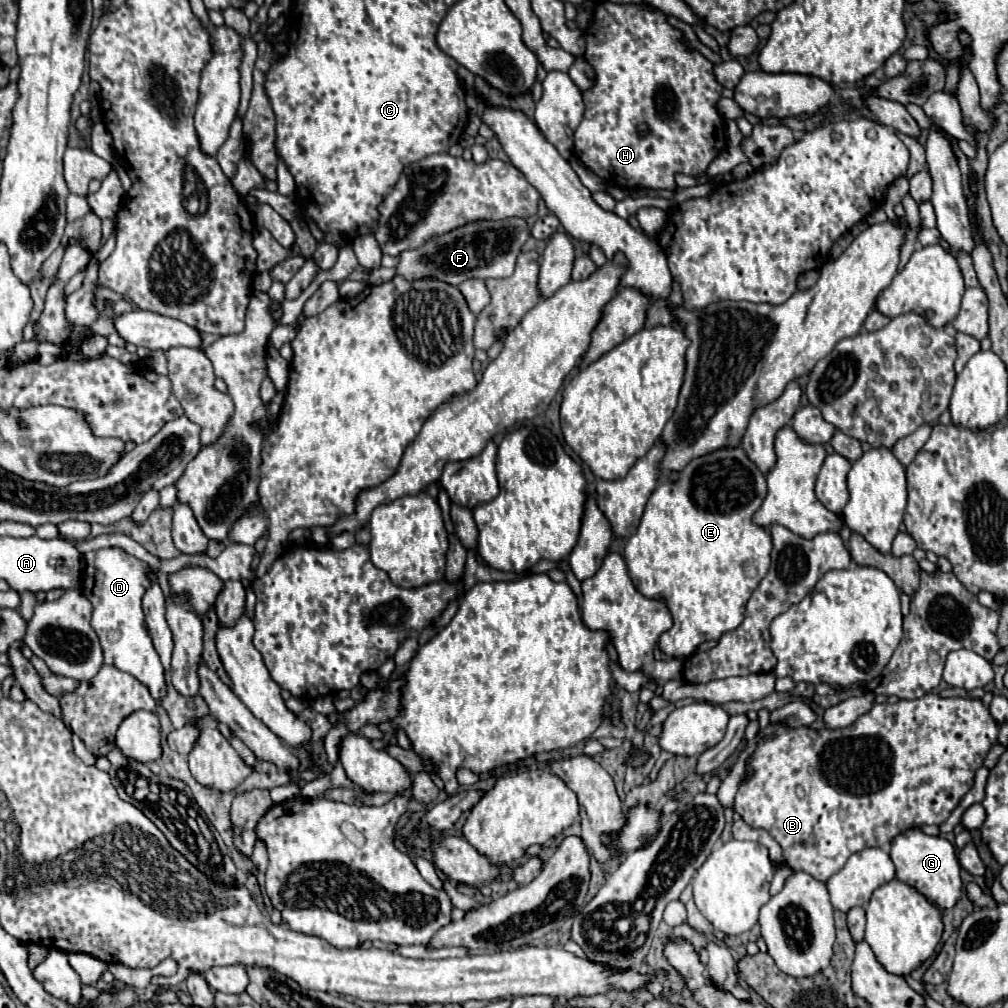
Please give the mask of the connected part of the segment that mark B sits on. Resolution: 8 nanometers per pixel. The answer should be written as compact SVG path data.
M929 693L921 699L913 701L899 701L895 705L891 703L879 703L875 705L869 713L861 715L853 725L843 727L843 729L811 729L811 727L789 727L785 723L769 723L765 729L761 729L757 747L753 749L749 769L751 773L741 781L737 797L735 797L735 811L743 817L743 821L753 827L753 829L763 829L767 831L783 849L783 859L785 863L795 869L795 871L807 871L819 881L827 881L837 869L845 865L845 861L867 847L879 847L889 851L889 841L909 829L909 827L921 827L921 825L941 825L947 821L951 811L957 807L957 803L963 799L963 795L973 787L975 783L975 771L983 767L983 759L991 745L997 741L999 735L999 725L993 721L989 715L989 709L985 709L983 701L977 699L963 699L963 697L937 697L935 693Z

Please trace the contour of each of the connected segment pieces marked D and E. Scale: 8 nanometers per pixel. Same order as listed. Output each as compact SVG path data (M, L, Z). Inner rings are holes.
M115 547L85 553L83 561L83 591L85 597L93 603L91 627L99 635L105 665L113 665L137 677L151 691L151 697L161 703L167 695L165 669L161 665L161 659L157 657L157 651L153 649L153 641L149 637L145 615L141 609L141 597L151 585L151 579L147 577L149 565Z
M725 447L697 457L689 461L685 469L669 473L653 491L635 535L625 545L625 563L635 587L645 597L663 599L671 611L673 627L659 639L659 647L665 655L687 659L695 653L699 643L719 639L723 633L741 625L747 599L769 570L771 535L751 521L765 493L765 475L741 447Z

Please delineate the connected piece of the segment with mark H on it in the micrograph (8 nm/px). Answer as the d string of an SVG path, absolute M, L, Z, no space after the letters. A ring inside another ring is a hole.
M611 1L597 3L595 13L593 13L593 25L587 29L585 41L587 41L585 59L595 69L595 85L591 89L583 91L585 117L583 117L581 125L575 129L575 153L577 153L577 157L593 173L597 173L597 177L601 177L605 183L619 185L619 187L647 187L647 189L651 187L651 189L675 191L677 189L677 183L675 183L677 173L683 173L683 175L701 175L701 173L705 173L709 163L715 159L715 155L725 147L725 121L723 121L721 113L717 111L717 103L721 99L723 85L717 81L717 77L713 73L713 63L689 43L689 39L683 35L683 31L679 31L677 27L673 27L667 21L665 13L661 13L659 9L647 9L647 7L637 5L637 3L627 3L627 5L619 5L619 3L611 3ZM643 123L649 127L649 131L645 135L641 135L637 131L639 125L643 125Z

